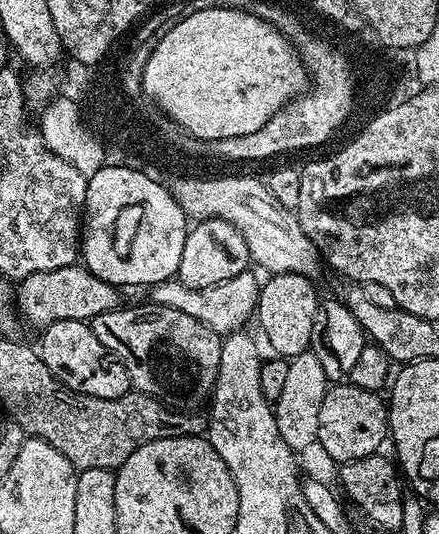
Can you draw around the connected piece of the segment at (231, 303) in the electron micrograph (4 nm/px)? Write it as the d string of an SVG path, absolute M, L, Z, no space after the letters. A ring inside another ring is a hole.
M249 269L240 272L240 276L232 276L232 280L224 280L224 284L212 284L212 288L188 288L180 281L157 282L149 287L149 301L155 306L176 308L176 312L184 312L192 316L192 320L200 320L212 332L219 336L237 334L243 329L246 321L255 317L258 309L258 292L260 278L257 278Z

